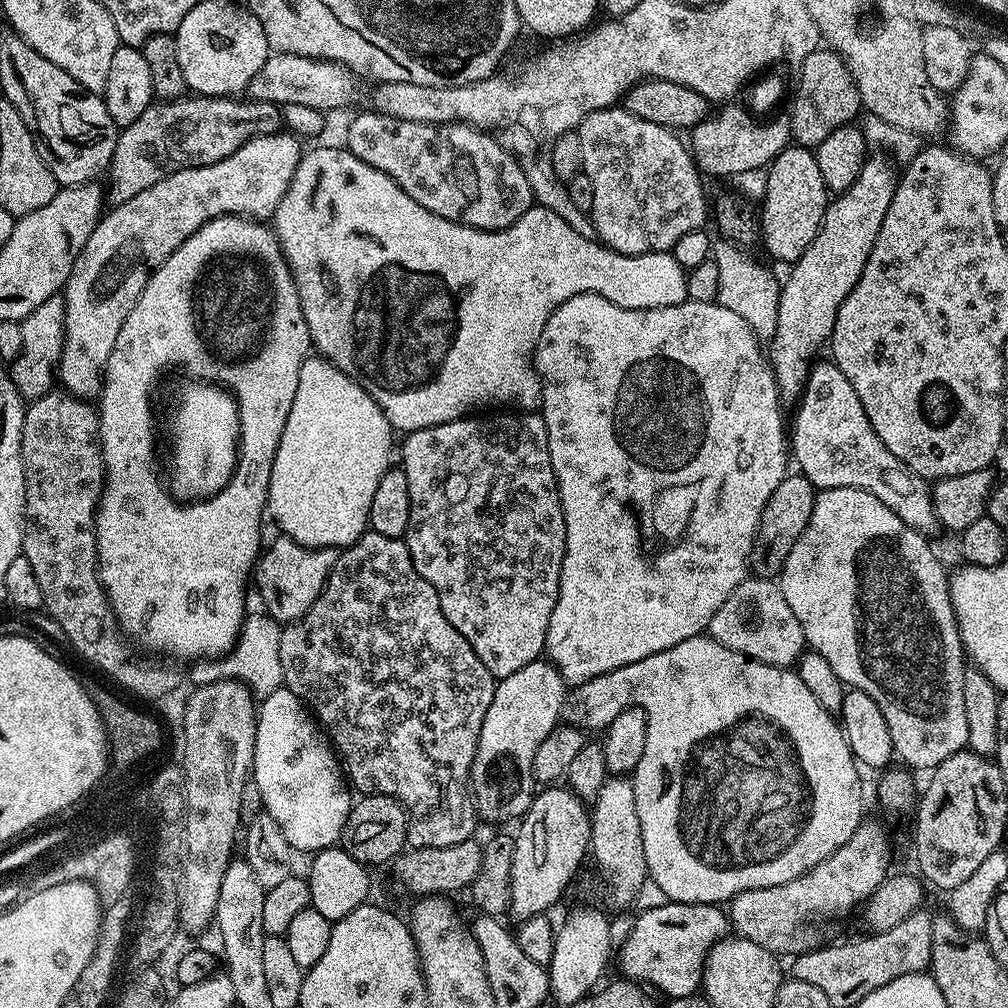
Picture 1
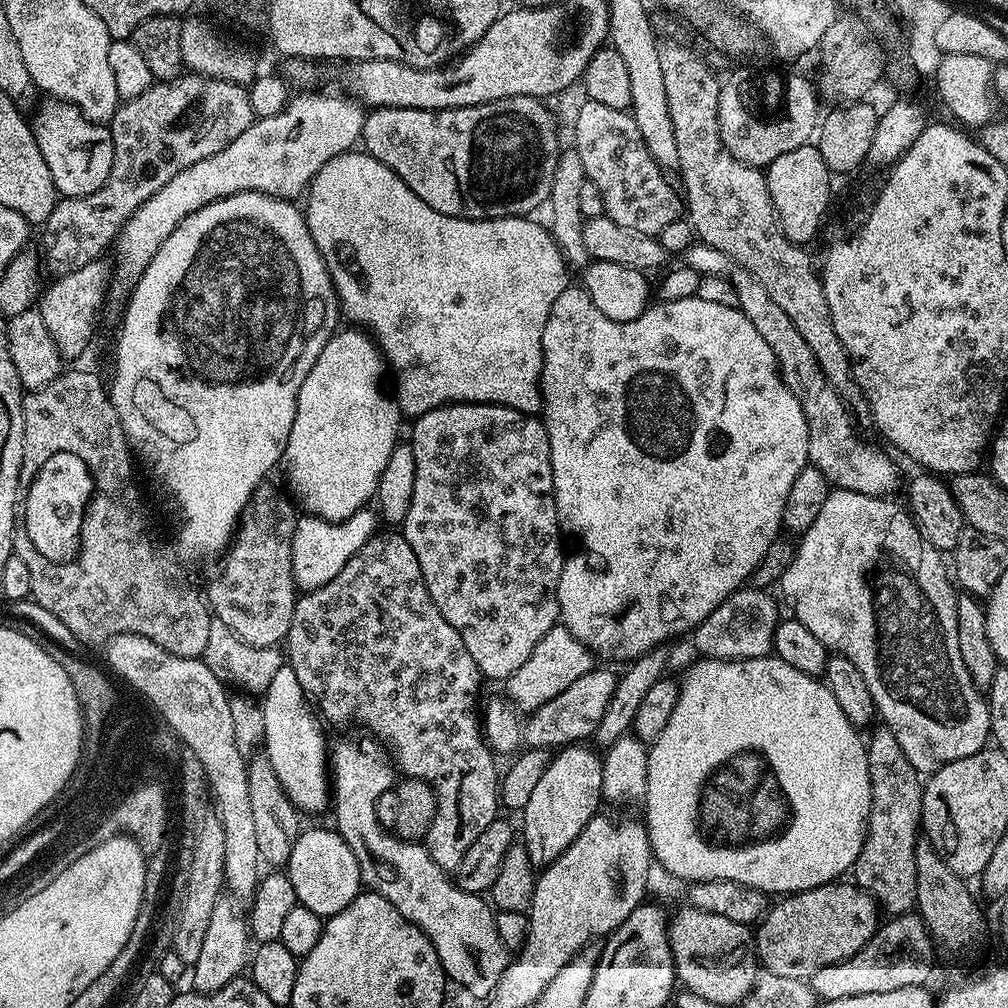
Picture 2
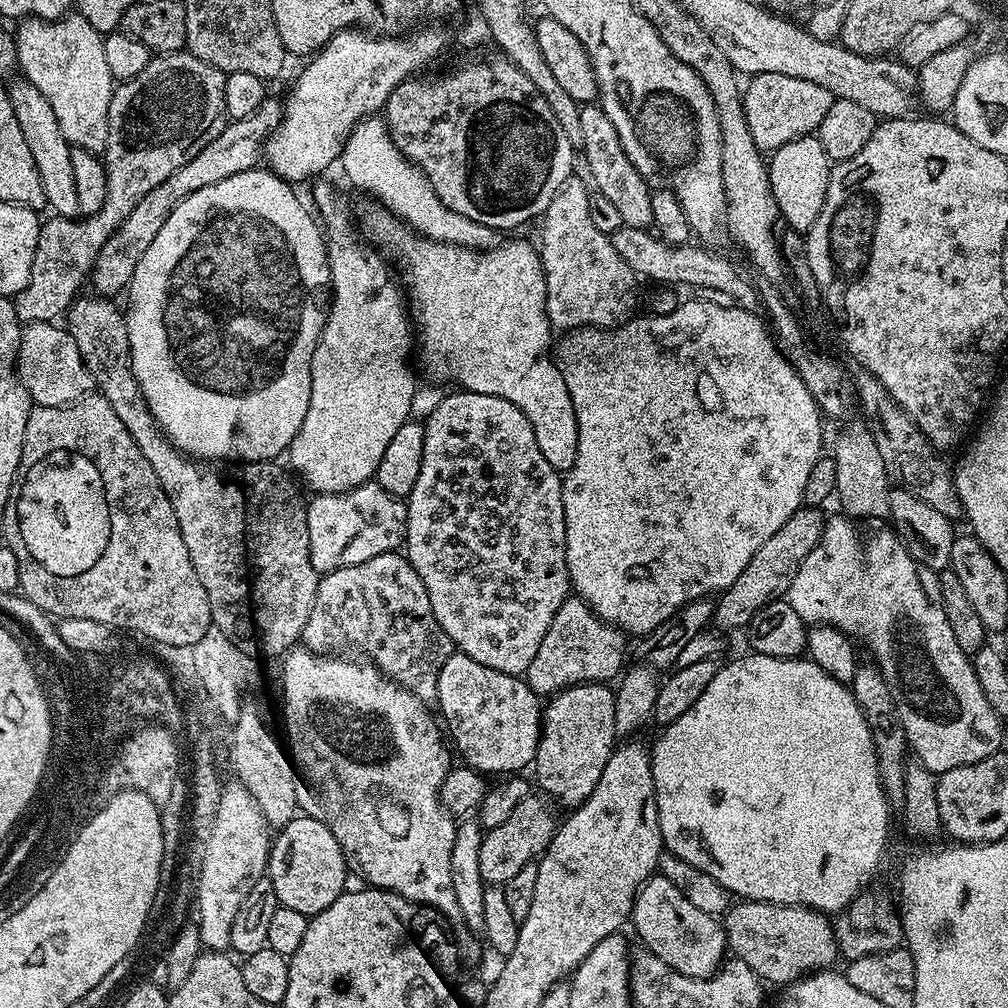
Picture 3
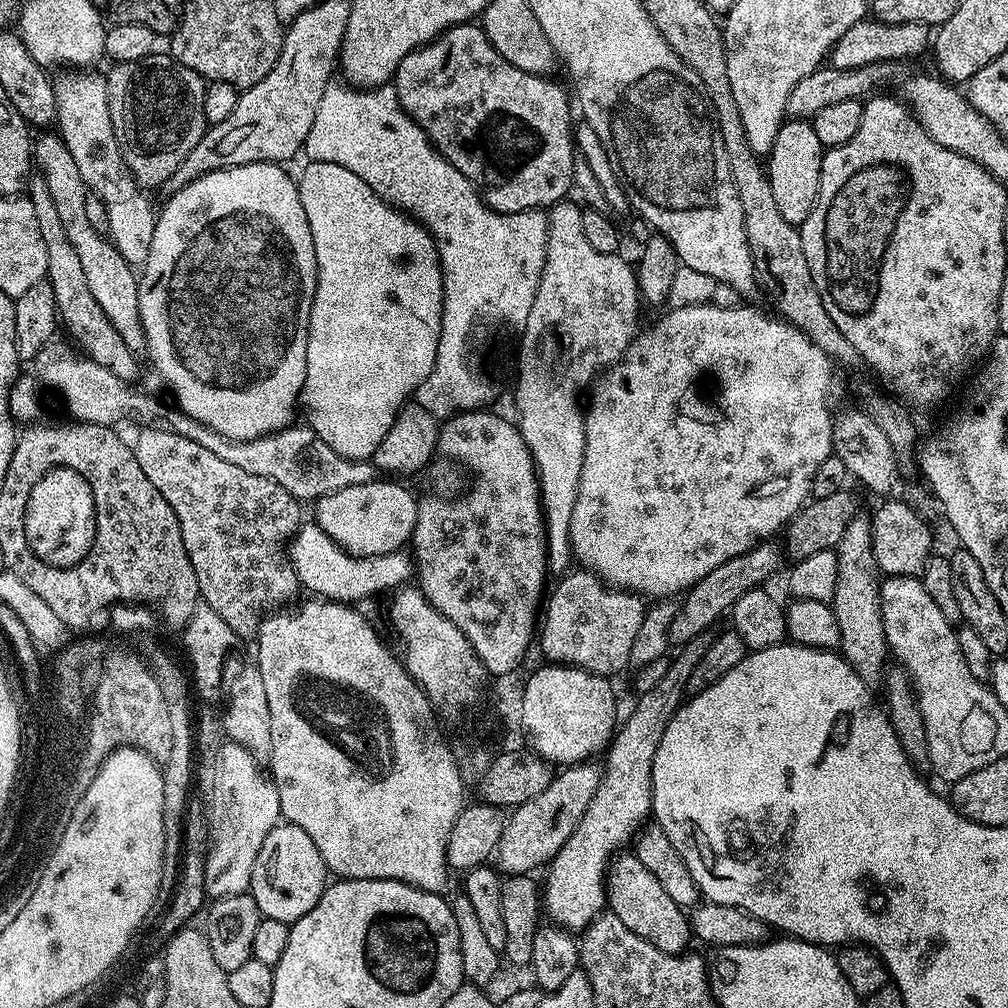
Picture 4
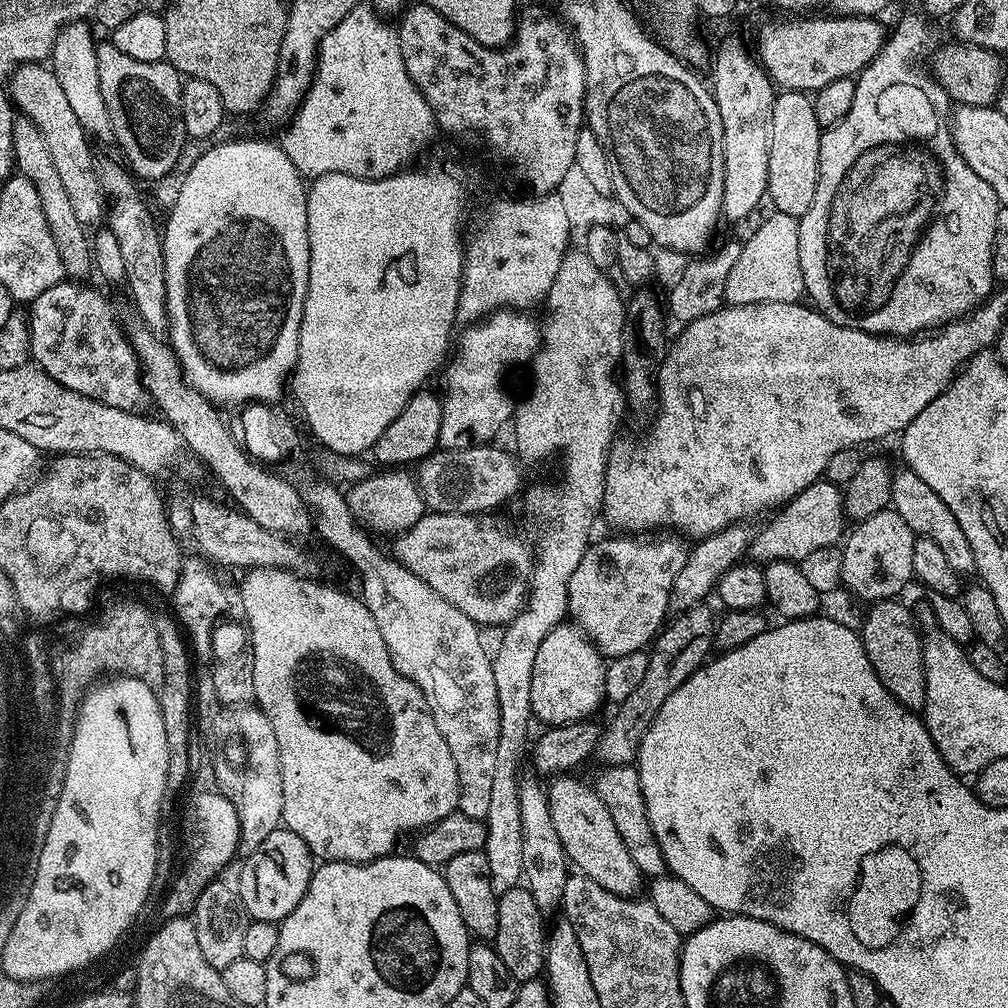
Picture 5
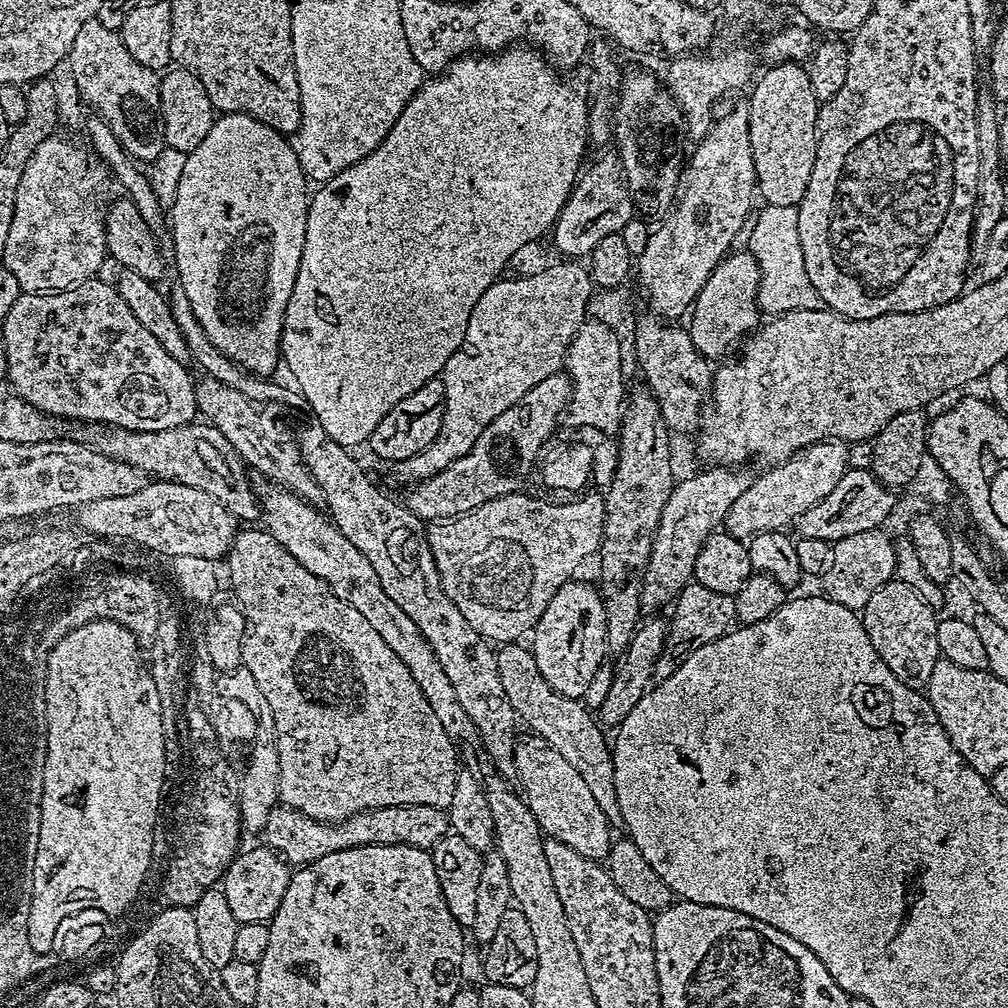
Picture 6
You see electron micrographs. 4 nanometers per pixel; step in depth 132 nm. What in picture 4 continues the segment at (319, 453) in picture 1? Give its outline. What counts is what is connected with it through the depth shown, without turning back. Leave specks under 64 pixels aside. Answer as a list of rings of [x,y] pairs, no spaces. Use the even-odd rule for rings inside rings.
[[[334,162],[305,163],[304,173],[298,176],[300,201],[302,210],[306,210],[306,218],[310,222],[310,234],[314,238],[314,254],[316,255],[316,289],[314,302],[310,306],[310,322],[308,323],[308,341],[306,342],[306,378],[302,404],[308,407],[307,423],[317,432],[319,438],[328,443],[340,456],[350,460],[367,460],[378,450],[378,442],[386,438],[386,430],[394,426],[394,418],[409,403],[417,386],[434,370],[434,358],[438,354],[438,338],[442,330],[442,306],[444,305],[444,271],[440,268],[440,254],[436,249],[435,238],[428,229],[415,220],[407,212],[400,211],[393,204],[387,204],[358,174],[350,174],[346,166],[334,166]]]

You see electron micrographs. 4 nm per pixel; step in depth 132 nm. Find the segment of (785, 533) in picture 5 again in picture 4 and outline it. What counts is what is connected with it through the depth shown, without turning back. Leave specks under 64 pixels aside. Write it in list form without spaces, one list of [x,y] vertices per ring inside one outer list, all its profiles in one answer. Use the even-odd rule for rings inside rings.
[[[772,538],[761,540],[750,550],[722,562],[722,566],[714,566],[714,570],[710,570],[710,574],[706,574],[706,578],[702,578],[688,588],[683,597],[685,600],[679,603],[674,622],[670,624],[669,641],[676,646],[687,644],[698,633],[711,629],[713,627],[711,624],[723,612],[725,615],[735,604],[737,598],[746,594],[746,590],[754,590],[767,585],[769,583],[767,580],[780,568],[780,548],[775,544],[776,542]]]

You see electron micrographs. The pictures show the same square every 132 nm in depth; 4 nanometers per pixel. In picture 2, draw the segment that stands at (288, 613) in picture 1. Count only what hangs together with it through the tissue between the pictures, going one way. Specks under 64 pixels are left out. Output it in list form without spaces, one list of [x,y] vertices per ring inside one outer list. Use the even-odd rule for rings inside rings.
[[[368,506],[359,508],[350,514],[350,518],[341,521],[301,515],[292,539],[292,577],[297,589],[306,593],[326,586],[326,582],[330,582],[330,578],[334,578],[334,574],[338,574],[338,570],[342,570],[342,566],[346,566],[346,562],[350,562],[350,558],[354,558],[354,554],[358,554],[377,531],[377,513]]]

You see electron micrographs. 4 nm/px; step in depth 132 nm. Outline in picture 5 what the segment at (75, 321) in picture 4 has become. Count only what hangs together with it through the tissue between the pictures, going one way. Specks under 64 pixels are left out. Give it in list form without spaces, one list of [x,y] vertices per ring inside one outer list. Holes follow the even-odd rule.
[[[23,114],[14,119],[14,158],[16,159],[15,171],[32,180],[38,194],[44,203],[46,222],[54,234],[54,242],[60,251],[64,263],[65,273],[72,278],[84,276],[93,267],[93,251],[90,247],[90,236],[86,234],[85,225],[78,222],[78,214],[74,214],[74,206],[70,206],[70,197],[66,195],[66,186],[62,186],[62,177],[58,170],[54,170],[54,158],[50,158],[50,149],[46,147],[46,137],[42,130],[34,124],[32,119]]]

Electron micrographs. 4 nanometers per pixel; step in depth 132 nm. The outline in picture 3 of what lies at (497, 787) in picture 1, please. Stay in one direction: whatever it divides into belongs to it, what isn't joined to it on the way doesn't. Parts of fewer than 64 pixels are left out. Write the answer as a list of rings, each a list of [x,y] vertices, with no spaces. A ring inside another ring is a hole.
[[[569,595],[562,606],[558,606],[558,614],[554,614],[554,622],[550,622],[550,630],[546,630],[546,638],[542,638],[534,662],[530,662],[526,673],[528,684],[537,697],[548,698],[572,684],[615,681],[626,667],[624,640],[625,633],[615,624],[608,624],[597,616],[579,596]]]

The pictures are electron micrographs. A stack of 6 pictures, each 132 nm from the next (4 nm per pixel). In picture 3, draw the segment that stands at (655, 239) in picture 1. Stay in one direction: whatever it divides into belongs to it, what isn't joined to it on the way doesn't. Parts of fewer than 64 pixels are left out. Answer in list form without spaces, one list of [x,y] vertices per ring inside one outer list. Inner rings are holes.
[[[585,103],[580,109],[582,118],[582,159],[588,163],[588,172],[592,175],[591,183],[595,191],[606,194],[606,198],[618,210],[625,228],[648,228],[652,223],[650,198],[652,188],[640,177],[638,169],[632,165],[630,157],[624,153],[624,144],[620,141],[620,132],[612,125],[612,120],[597,105]]]

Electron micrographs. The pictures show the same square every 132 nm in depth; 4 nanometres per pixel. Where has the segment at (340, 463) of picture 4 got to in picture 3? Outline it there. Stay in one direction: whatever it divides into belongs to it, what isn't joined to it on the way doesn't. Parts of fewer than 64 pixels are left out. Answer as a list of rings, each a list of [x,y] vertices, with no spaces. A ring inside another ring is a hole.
[[[34,322],[21,327],[16,375],[33,405],[41,408],[72,404],[89,395],[94,388],[92,375],[86,370],[82,354],[78,354],[78,342],[74,342],[67,327],[56,322]]]

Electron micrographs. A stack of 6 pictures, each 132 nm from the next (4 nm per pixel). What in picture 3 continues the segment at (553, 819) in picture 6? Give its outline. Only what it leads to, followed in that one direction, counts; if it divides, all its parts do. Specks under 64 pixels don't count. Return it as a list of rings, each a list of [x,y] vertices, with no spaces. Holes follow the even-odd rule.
[[[657,874],[641,886],[636,893],[630,924],[636,927],[643,947],[662,958],[666,966],[678,970],[678,974],[704,980],[707,976],[715,976],[725,963],[724,952],[729,951],[729,945],[723,923],[693,906],[670,878]]]

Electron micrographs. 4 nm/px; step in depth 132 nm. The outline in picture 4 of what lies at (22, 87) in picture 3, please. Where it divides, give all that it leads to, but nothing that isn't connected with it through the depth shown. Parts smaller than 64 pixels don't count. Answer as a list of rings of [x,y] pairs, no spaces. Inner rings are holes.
[[[55,133],[40,135],[33,143],[33,159],[39,168],[40,175],[49,187],[50,198],[57,207],[58,218],[65,229],[66,238],[73,244],[81,260],[82,271],[86,283],[97,299],[98,306],[106,313],[111,325],[122,337],[122,342],[134,353],[140,354],[147,349],[145,330],[138,310],[138,294],[140,293],[139,279],[133,265],[130,265],[112,242],[96,232],[87,220],[86,198],[89,193],[78,172],[69,150],[62,139]]]

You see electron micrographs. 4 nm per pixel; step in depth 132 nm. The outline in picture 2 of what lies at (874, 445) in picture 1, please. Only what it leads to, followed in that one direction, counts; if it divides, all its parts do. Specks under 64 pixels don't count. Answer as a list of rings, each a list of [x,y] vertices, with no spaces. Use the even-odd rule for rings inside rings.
[[[703,242],[694,243],[683,253],[682,260],[685,265],[700,273],[701,277],[727,277],[733,290],[737,292],[740,311],[746,314],[746,318],[750,318],[750,323],[758,329],[758,334],[762,334],[766,346],[770,346],[780,377],[784,379],[786,386],[790,386],[794,398],[798,398],[806,414],[809,465],[822,470],[833,489],[845,488],[867,496],[891,497],[892,491],[900,484],[900,472],[896,469],[895,462],[882,449],[875,448],[862,437],[856,436],[856,428],[852,425],[853,413],[844,399],[836,393],[826,374],[822,374],[818,358],[814,358],[814,350],[806,346],[806,338],[802,338],[802,334],[794,330],[794,322],[790,322],[782,306],[778,306],[778,302],[774,302],[774,298],[766,294],[766,286],[762,286],[762,282],[758,282],[758,278],[751,276],[745,268],[734,267],[731,258],[722,254],[722,250],[714,250],[714,246]]]

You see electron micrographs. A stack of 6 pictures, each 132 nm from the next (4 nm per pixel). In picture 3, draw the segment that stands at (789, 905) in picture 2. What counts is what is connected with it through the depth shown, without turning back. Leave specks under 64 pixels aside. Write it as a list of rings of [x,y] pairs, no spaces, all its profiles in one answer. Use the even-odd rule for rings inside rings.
[[[740,900],[733,903],[723,918],[724,932],[727,934],[729,949],[760,978],[767,983],[786,986],[801,976],[814,971],[824,970],[838,958],[839,948],[836,945],[835,929],[830,926],[829,917],[816,909],[802,907],[795,904],[762,903],[757,900]]]

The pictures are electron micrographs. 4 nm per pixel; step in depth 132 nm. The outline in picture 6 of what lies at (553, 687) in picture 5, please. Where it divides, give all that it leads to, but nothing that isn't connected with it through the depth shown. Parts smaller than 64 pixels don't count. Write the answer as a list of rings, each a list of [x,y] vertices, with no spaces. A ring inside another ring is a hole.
[[[569,582],[556,591],[530,632],[530,647],[536,655],[538,670],[542,670],[542,678],[546,678],[558,694],[572,700],[584,697],[590,682],[594,682],[594,674],[598,674],[606,662],[608,646],[604,599],[593,585],[591,588],[588,584],[576,583]]]

